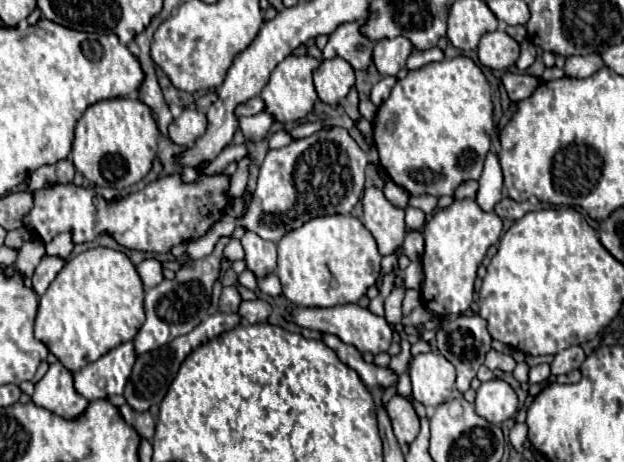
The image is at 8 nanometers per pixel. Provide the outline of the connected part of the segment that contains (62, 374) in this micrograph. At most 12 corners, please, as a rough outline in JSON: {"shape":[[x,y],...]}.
{"shape":[[61,362],[35,384],[37,406],[77,418],[87,400],[75,392],[73,374]]}

